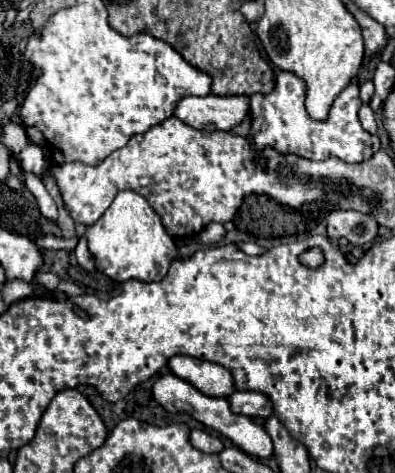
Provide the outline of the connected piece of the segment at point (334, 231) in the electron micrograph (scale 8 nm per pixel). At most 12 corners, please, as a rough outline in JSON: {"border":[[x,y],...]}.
{"border":[[332,211],[326,217],[330,239],[362,247],[378,235],[374,215]]}

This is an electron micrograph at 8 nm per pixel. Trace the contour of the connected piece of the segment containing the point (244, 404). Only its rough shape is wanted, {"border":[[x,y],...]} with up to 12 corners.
{"border":[[234,391],[234,413],[248,417],[274,415],[272,401],[256,391]]}

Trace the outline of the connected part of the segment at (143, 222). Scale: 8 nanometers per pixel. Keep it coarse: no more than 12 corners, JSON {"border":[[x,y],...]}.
{"border":[[120,191],[84,237],[118,283],[160,281],[178,255],[160,217]]}

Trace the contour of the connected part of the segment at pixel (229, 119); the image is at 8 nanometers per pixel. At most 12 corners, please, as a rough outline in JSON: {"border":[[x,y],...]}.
{"border":[[184,97],[174,117],[194,129],[230,131],[248,97]]}

